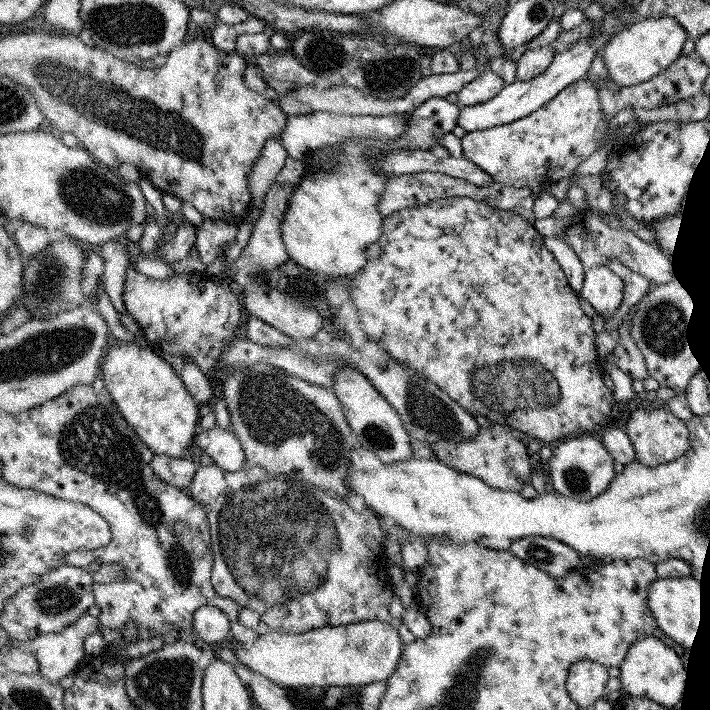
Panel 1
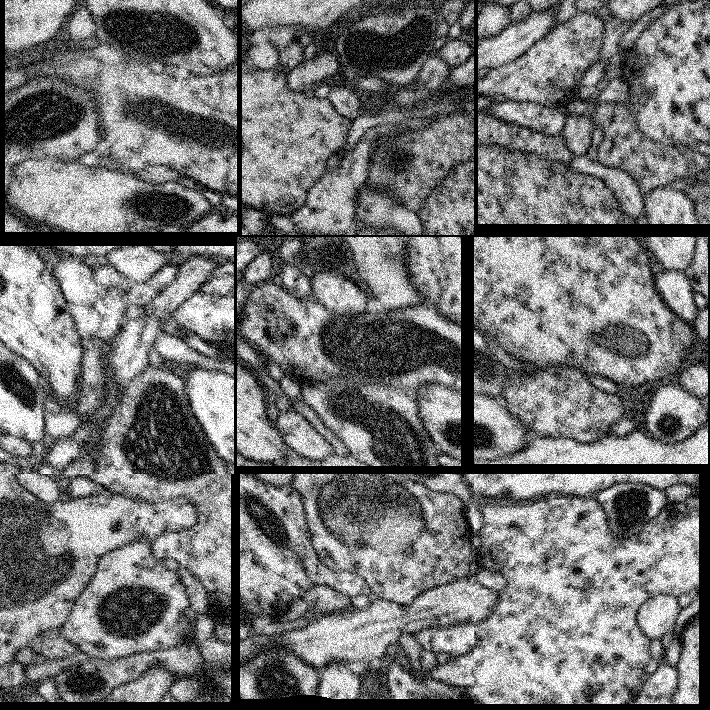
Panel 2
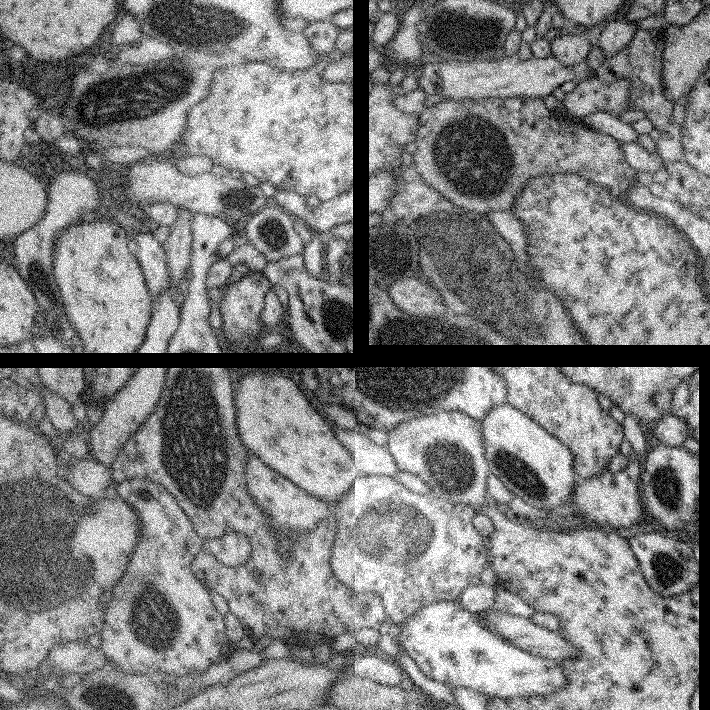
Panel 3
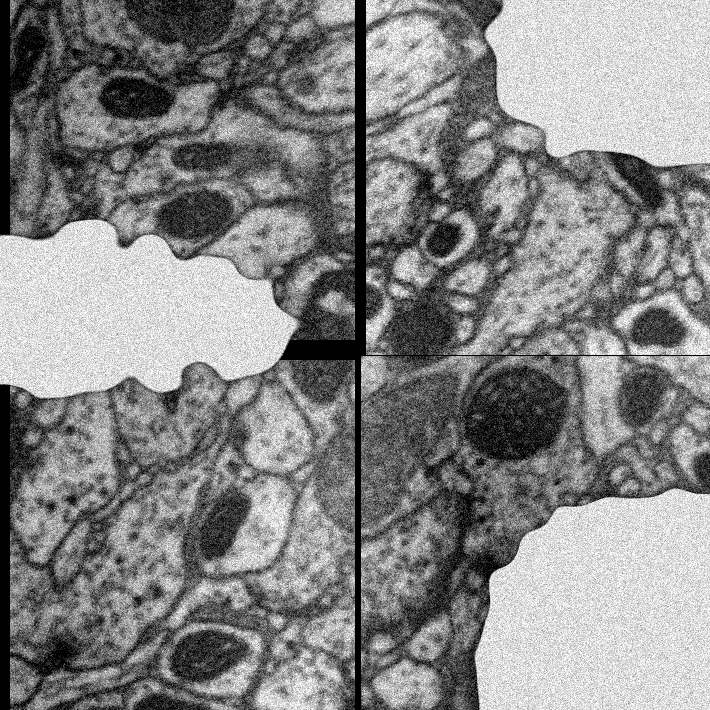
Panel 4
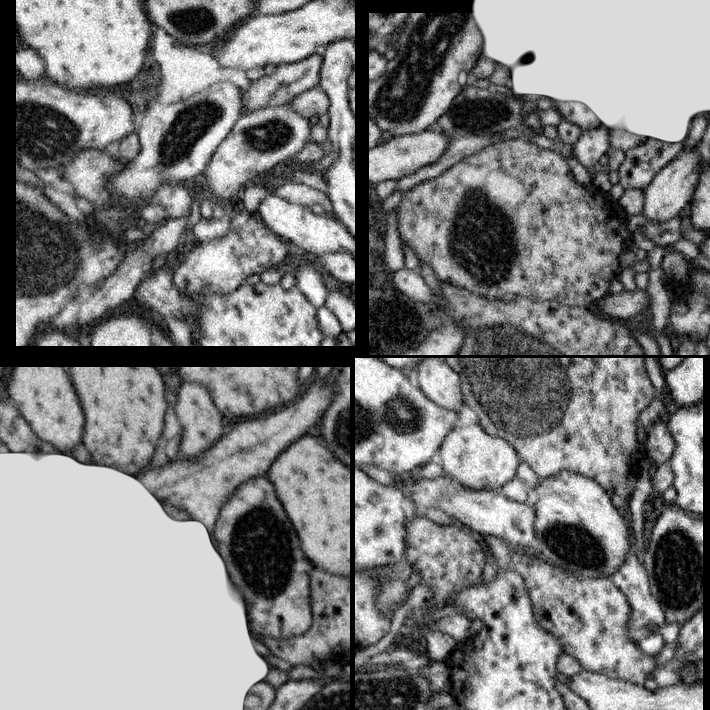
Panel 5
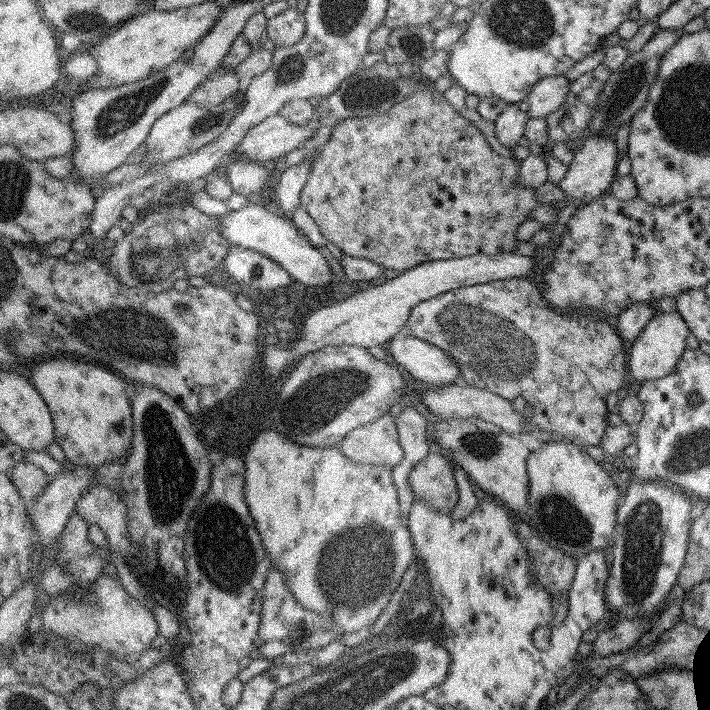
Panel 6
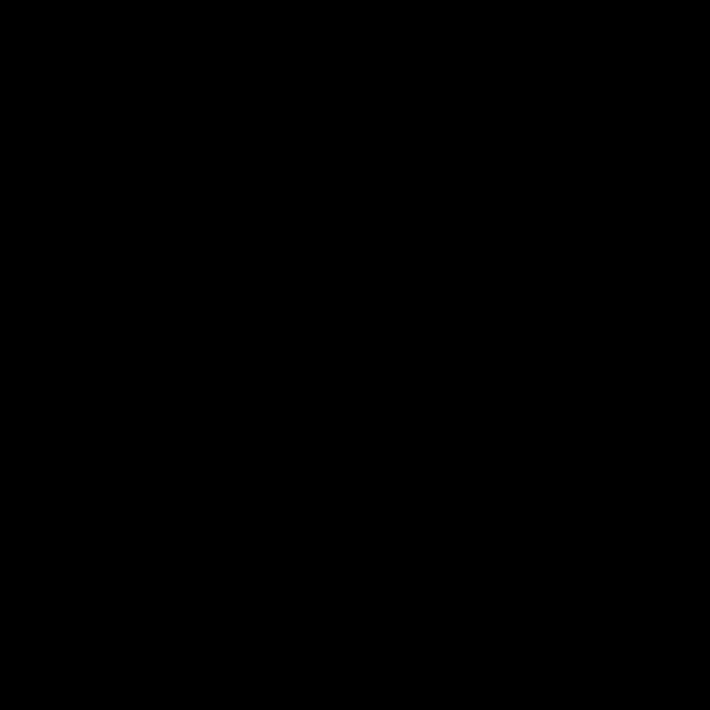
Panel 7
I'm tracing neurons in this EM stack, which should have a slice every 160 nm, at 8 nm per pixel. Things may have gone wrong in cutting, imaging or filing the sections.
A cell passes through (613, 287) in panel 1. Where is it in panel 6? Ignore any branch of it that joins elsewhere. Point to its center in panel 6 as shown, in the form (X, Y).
(655, 354)

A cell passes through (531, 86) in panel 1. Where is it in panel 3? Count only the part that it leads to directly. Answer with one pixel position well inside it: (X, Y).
(509, 78)

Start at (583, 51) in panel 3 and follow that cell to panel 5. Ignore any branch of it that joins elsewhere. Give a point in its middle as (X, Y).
(595, 143)

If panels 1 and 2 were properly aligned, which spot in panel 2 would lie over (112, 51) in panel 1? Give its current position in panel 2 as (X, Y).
(148, 63)

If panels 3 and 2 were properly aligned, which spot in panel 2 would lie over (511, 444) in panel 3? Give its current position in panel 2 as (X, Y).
(484, 421)

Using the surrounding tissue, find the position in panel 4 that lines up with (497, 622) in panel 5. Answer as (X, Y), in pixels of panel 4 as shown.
(133, 478)

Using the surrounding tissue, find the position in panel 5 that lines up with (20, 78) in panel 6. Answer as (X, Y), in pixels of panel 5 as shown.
(101, 63)

